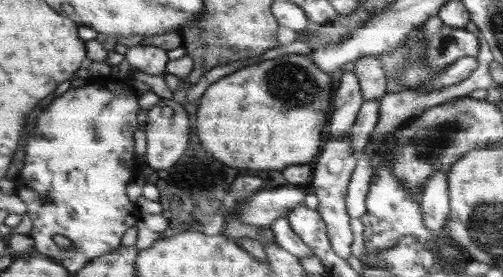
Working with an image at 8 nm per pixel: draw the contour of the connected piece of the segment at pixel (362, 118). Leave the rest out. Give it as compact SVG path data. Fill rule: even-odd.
M365 100L351 126L353 152L363 153L370 141L370 135L379 121L379 100Z

